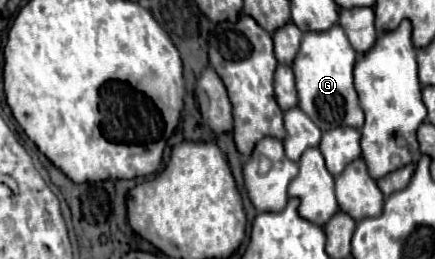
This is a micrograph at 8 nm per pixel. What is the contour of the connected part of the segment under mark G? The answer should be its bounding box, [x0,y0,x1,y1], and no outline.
[293,23,363,131]

